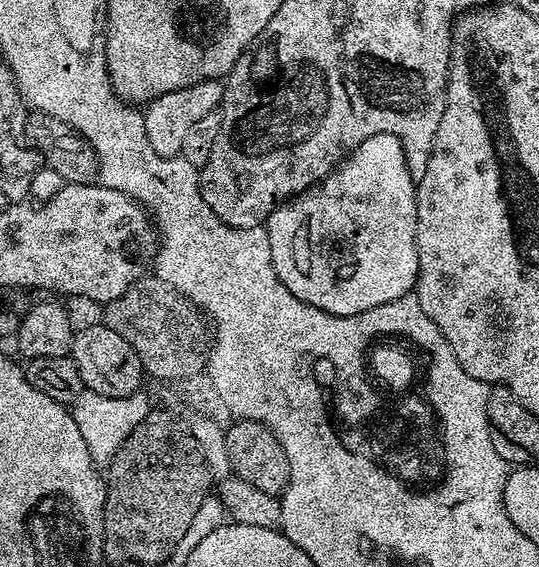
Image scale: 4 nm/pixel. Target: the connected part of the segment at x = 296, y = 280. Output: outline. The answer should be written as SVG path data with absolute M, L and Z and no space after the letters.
M378 133L365 139L365 143L358 145L328 177L324 177L316 185L311 185L305 191L301 191L296 197L292 197L284 205L279 205L268 215L265 228L269 235L269 251L273 255L273 267L281 279L281 283L285 283L285 287L289 287L289 291L293 291L293 295L297 295L297 299L301 299L321 311L342 317L357 315L361 311L369 311L369 307L381 307L381 303L393 303L397 299L401 299L401 295L412 292L415 281L419 277L419 260L417 259L417 243L415 242L416 188L417 182L409 175L409 167L405 163L405 151L401 147L401 139L397 139L397 135Z

